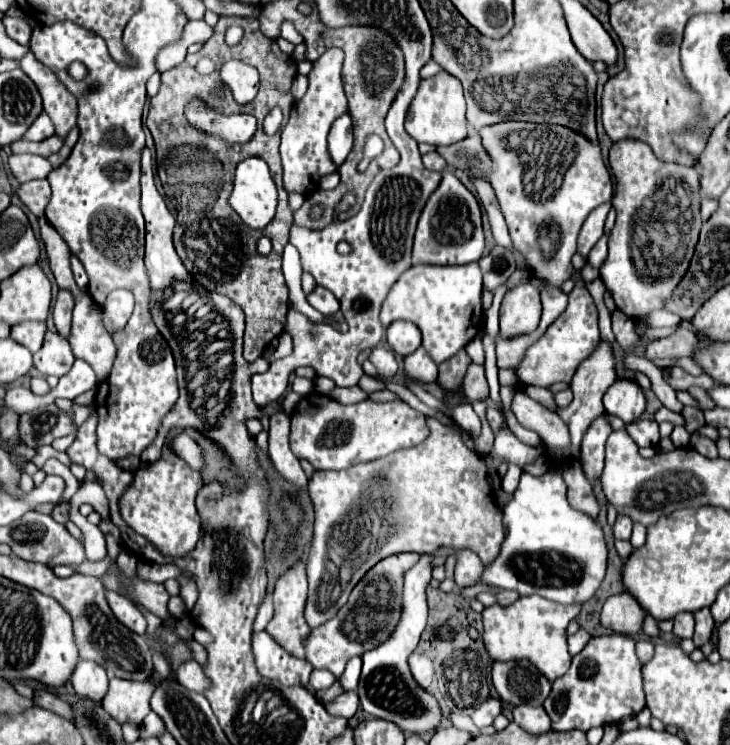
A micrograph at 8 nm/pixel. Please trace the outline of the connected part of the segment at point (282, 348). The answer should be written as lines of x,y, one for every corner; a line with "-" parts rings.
283,331
278,337
279,345
275,349
274,353
268,357
267,361
272,362
277,359
284,358
292,353
293,350
293,341
291,336
286,332

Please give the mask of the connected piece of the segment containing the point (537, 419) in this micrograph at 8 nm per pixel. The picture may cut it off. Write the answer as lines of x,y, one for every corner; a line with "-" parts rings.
516,393
514,395
510,409
512,409
512,413
516,415
516,419
524,427
536,431
544,439
545,445
548,445
550,459
558,463
556,451
564,449
570,443
568,427
564,425
564,421
554,411
550,411
550,409
542,407
540,403
532,401
524,393

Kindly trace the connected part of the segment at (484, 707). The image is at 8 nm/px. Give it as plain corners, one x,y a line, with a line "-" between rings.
488,699
480,705
480,709
476,709
480,713
480,727
488,727
492,725
492,721
500,715
500,701
498,699

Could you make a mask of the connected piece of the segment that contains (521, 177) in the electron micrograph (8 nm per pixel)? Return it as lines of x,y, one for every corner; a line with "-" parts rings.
502,121
496,125
488,125
478,133
482,137
484,149
488,149
488,155
494,163
490,185
508,223
512,243
526,257
526,263
530,267
528,275
516,271
510,277
510,287
518,285
520,281
548,281
548,287
540,289
544,311
538,329
530,335
510,339
504,339
500,335
496,337
498,367
514,369
520,363
526,347
536,343
542,333
564,313
568,297
558,291
558,285
562,285
574,273
570,259
576,253
578,231
588,213
604,201
610,201
614,191
610,173
600,157
600,145
590,143
572,129
560,125

